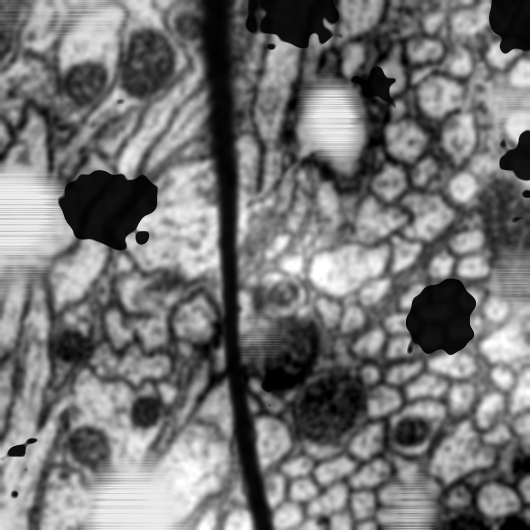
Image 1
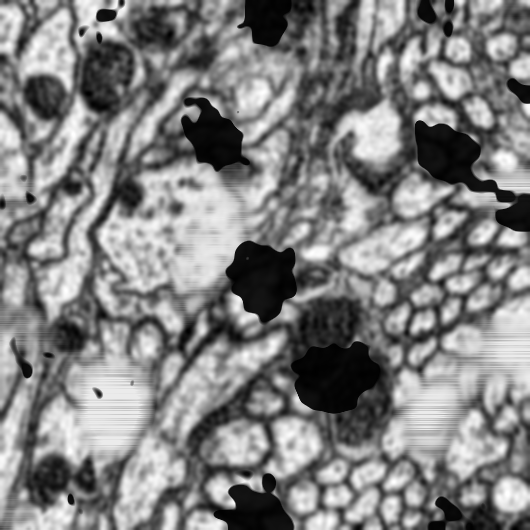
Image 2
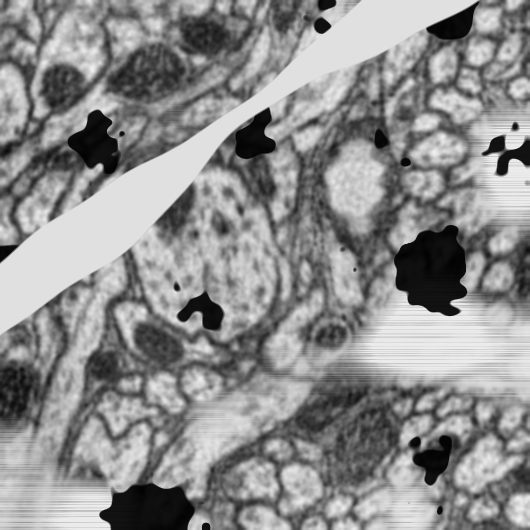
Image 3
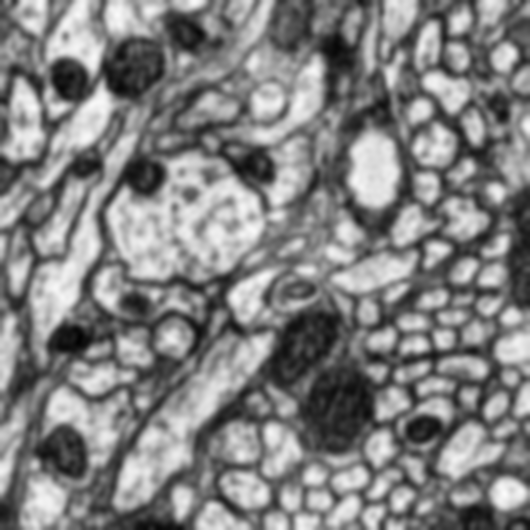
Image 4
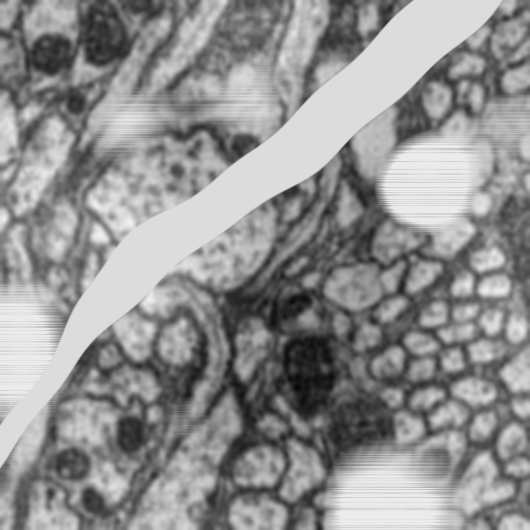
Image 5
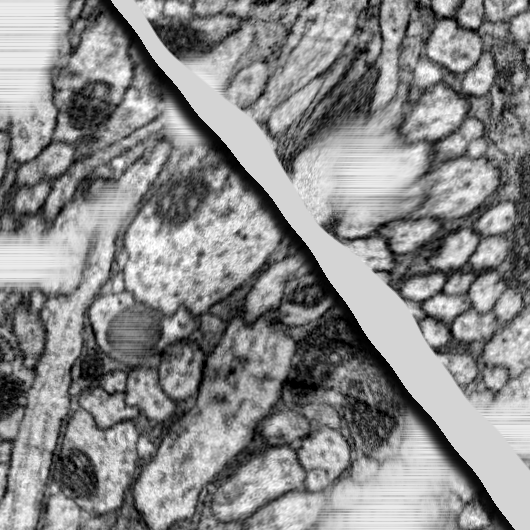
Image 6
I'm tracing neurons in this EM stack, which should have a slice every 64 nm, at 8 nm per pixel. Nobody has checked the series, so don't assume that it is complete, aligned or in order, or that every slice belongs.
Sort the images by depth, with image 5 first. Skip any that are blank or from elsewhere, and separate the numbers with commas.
5, 1, 2, 4, 3, 6

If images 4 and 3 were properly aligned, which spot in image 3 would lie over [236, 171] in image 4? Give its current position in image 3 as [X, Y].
[245, 181]

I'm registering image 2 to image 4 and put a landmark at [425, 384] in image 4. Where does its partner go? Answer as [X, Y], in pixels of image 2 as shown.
[434, 364]

